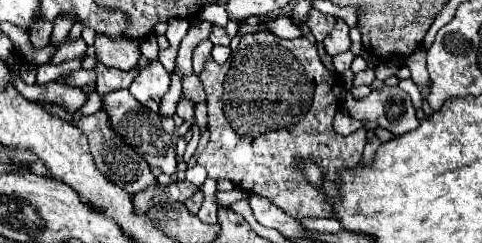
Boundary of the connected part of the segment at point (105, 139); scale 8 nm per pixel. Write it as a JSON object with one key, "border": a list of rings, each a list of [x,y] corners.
{"border":[[[97,111],[93,115],[87,115],[85,119],[79,119],[77,127],[87,135],[87,139],[91,141],[91,153],[95,155],[95,163],[99,163],[99,169],[113,181],[119,183],[125,191],[129,191],[131,195],[145,191],[147,187],[155,185],[155,177],[149,171],[149,165],[145,163],[145,159],[141,159],[141,155],[137,155],[135,151],[131,151],[131,147],[127,147],[123,143],[123,139],[119,139],[115,135],[115,131],[111,131],[107,127],[107,113],[105,111]]]}

